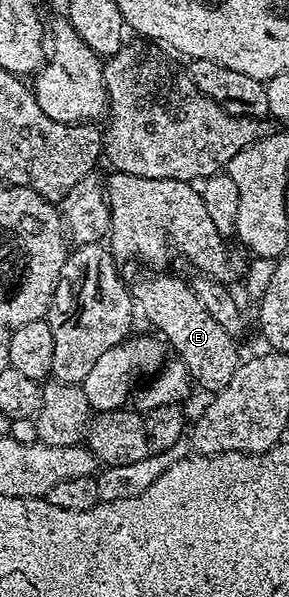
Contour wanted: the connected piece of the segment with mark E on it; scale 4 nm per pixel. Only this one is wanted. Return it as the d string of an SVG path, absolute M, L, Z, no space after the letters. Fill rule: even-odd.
M151 272L149 273L151 275L143 276L135 284L132 283L131 293L134 303L138 306L140 313L142 310L144 316L159 330L157 332L166 340L166 343L171 348L173 346L177 352L176 357L184 364L190 379L207 390L207 393L217 393L230 383L231 376L241 363L241 356L238 356L235 346L236 339L227 334L225 329L211 317L186 279L183 281L177 276L165 273L169 272Z

